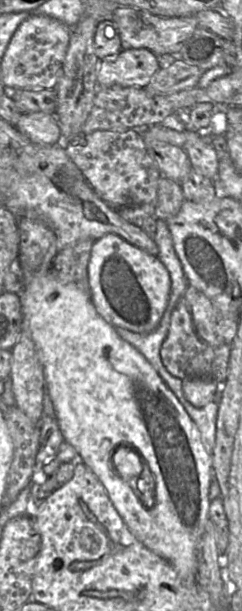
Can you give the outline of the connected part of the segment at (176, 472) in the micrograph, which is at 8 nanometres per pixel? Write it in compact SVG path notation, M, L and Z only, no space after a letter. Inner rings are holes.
M20 268L20 282L21 289L18 292L18 295L21 304L23 322L25 323L25 329L31 334L39 360L42 364L45 390L52 401L55 417L63 435L64 442L69 443L77 451L79 461L87 465L100 483L104 486L113 506L131 533L150 551L170 562L177 571L184 585L193 586L197 579L197 546L203 533L205 524L210 518L210 500L208 498L208 494L212 474L212 454L206 450L204 444L202 443L199 429L188 415L180 401L154 370L148 360L134 346L122 339L117 334L114 326L107 323L101 316L99 316L89 296L74 285L60 281L51 272L51 270L22 273ZM121 446L132 447L135 449L152 472L153 481L150 480L148 482L145 477L142 477L143 482L141 484L144 495L147 491L147 487L145 485L153 488L155 503L151 508L143 505L139 499L139 493L138 495L134 493L132 487L127 481L128 479L122 478L112 465L112 453L117 447Z

